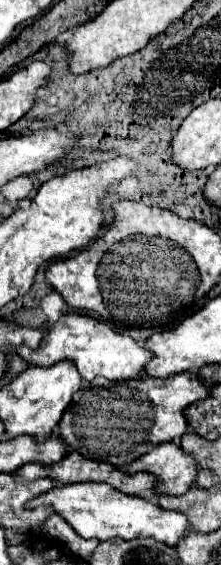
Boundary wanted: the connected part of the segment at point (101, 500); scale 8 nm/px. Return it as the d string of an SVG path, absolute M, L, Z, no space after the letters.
M96 482L52 488L52 492L36 496L34 500L30 500L30 504L26 504L26 508L36 508L36 506L52 506L52 510L58 516L62 516L82 538L96 538L96 540L154 538L158 542L174 546L188 530L188 518L184 514L158 508L158 504L152 504L144 498L128 496L114 490L108 484L96 484Z

